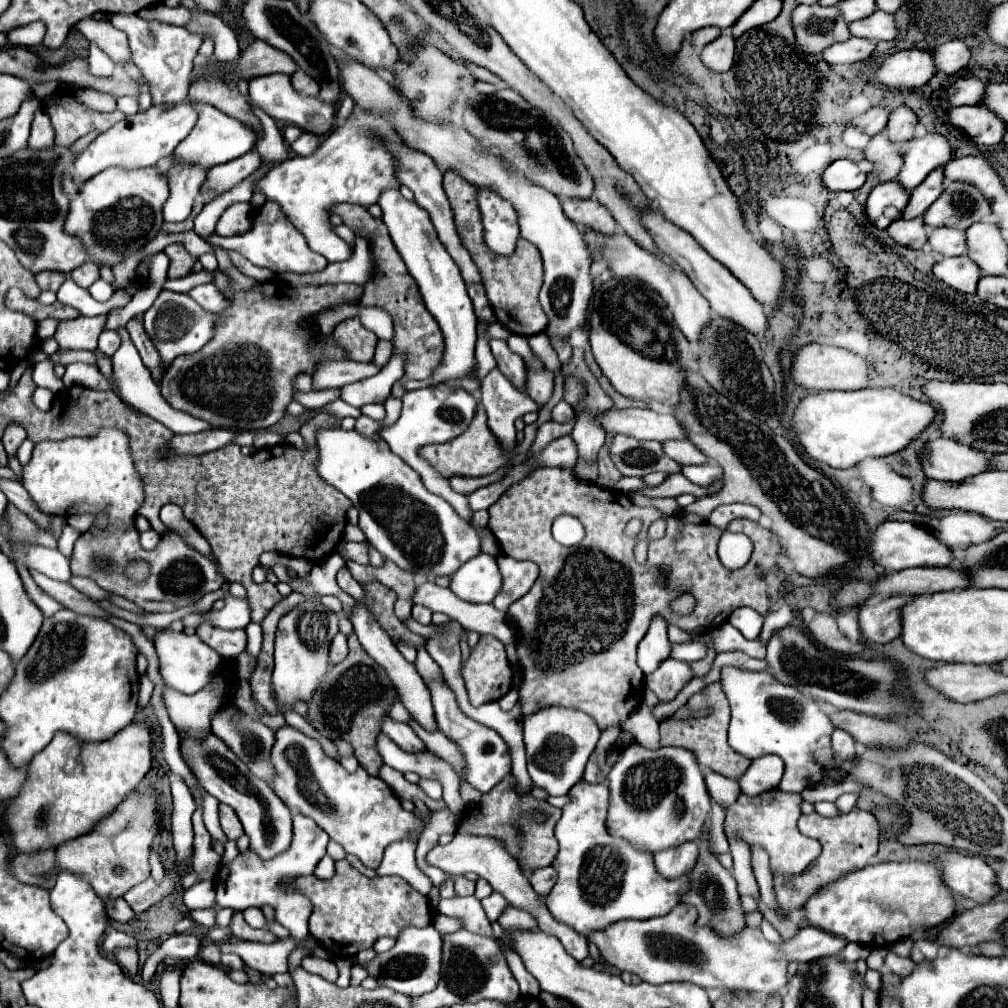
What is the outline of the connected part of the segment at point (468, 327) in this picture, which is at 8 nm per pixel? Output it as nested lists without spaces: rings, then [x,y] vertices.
[[[388,189],[380,195],[378,205],[382,207],[382,219],[390,231],[390,237],[402,255],[410,275],[416,279],[420,293],[424,297],[426,309],[432,313],[432,317],[438,321],[442,333],[444,333],[444,359],[440,367],[434,371],[434,375],[426,381],[403,379],[403,385],[407,391],[438,385],[446,379],[456,377],[468,377],[476,365],[474,361],[474,345],[476,345],[476,325],[478,317],[474,315],[472,301],[466,293],[464,279],[460,275],[460,269],[456,267],[454,259],[448,255],[446,247],[440,243],[436,229],[430,221],[428,211],[424,211],[414,201],[406,201],[398,189]]]

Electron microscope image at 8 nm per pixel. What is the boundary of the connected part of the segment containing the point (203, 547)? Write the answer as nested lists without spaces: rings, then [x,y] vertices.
[[[174,503],[164,505],[164,507],[160,509],[160,521],[162,521],[170,531],[176,531],[178,535],[182,535],[182,539],[184,539],[194,551],[198,551],[198,553],[202,553],[204,557],[212,559],[212,561],[216,563],[216,567],[218,567],[218,573],[222,575],[220,565],[218,565],[218,561],[214,559],[208,541],[206,541],[206,539],[196,531],[196,527],[184,517],[184,513],[180,511],[180,507],[176,507]]]

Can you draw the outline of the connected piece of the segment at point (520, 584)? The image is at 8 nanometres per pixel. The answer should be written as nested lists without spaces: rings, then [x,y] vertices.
[[[500,555],[496,561],[500,567],[504,585],[494,599],[494,607],[498,611],[506,613],[508,607],[516,599],[524,597],[530,591],[530,587],[538,579],[538,567],[532,561],[516,561],[516,559],[506,557],[506,555]]]

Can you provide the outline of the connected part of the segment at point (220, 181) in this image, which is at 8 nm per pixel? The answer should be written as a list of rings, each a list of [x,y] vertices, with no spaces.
[[[250,151],[248,155],[242,155],[240,159],[232,159],[232,163],[222,163],[220,167],[212,167],[208,171],[208,179],[204,181],[200,189],[204,203],[232,189],[236,183],[240,183],[242,179],[246,179],[260,167],[262,167],[262,157],[258,151]]]

